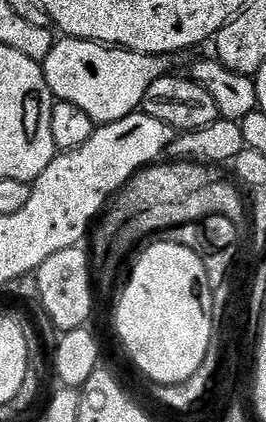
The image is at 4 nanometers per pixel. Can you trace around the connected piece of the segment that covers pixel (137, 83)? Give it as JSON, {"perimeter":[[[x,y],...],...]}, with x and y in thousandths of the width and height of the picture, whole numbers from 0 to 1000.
{"perimeter":[[[241,88],[214,95],[207,111],[173,130],[158,147],[173,197],[188,206],[199,232],[211,239],[278,244],[305,263],[323,263],[338,282],[365,299],[410,296],[444,284],[436,268],[436,173],[451,180],[451,201],[466,213],[451,230],[485,239],[496,254],[523,251],[538,242],[564,197],[579,197],[598,182],[635,180],[662,154],[665,137],[647,130],[590,130],[583,126],[489,126],[455,123],[451,156],[436,164],[432,114],[380,107],[372,97],[312,97],[289,88]]]}

